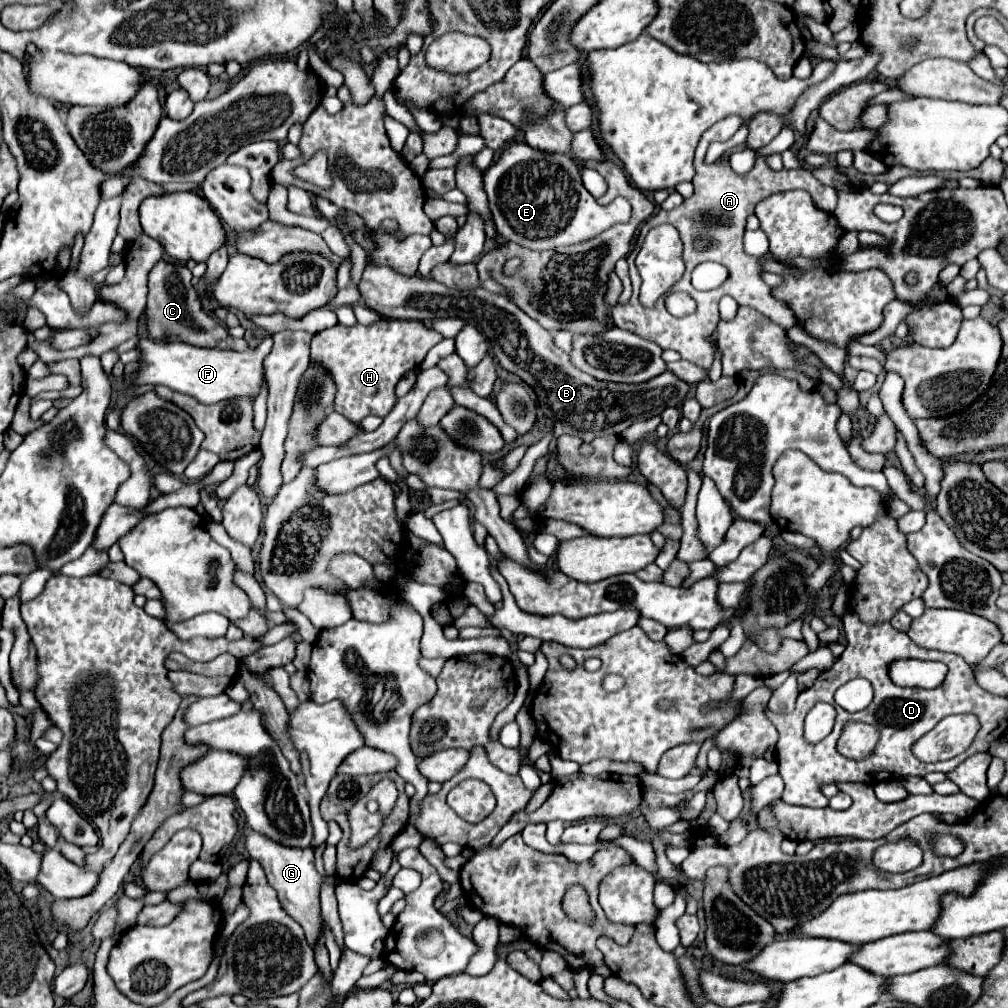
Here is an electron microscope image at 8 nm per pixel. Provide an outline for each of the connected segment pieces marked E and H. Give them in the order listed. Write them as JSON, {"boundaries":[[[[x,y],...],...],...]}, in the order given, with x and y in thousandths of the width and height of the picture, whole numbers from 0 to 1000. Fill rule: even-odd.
{"boundaries":[[[[513,141],[513,161],[487,163],[479,171],[479,188],[483,190],[495,234],[527,248],[576,242],[608,222],[622,220],[626,216],[626,202],[620,196],[610,196],[602,204],[592,202],[576,183],[572,159],[561,153],[539,151],[519,141]],[[525,153],[529,159],[529,173],[523,173]]],[[[382,315],[370,323],[352,321],[348,325],[334,321],[320,329],[314,329],[309,339],[309,355],[324,361],[328,373],[334,379],[332,407],[346,417],[356,419],[358,415],[372,411],[384,413],[394,399],[392,381],[406,367],[414,365],[422,351],[438,339],[439,333],[432,327],[424,329],[418,319],[412,317],[390,317]]]]}

